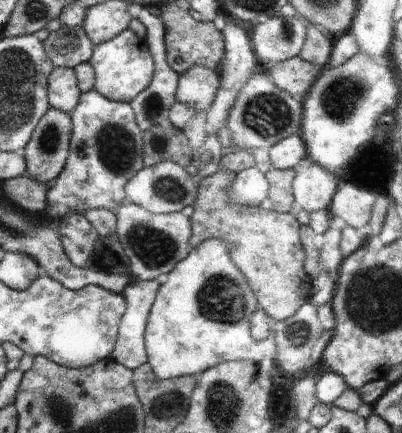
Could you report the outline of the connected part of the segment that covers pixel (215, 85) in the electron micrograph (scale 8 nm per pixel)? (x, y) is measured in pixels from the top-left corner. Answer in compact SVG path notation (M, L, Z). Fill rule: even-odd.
M192 66L184 74L179 74L176 103L188 104L198 113L210 108L220 86L219 70L206 66Z

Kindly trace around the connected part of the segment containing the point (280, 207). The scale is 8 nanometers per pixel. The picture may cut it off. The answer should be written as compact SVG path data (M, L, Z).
M270 169L266 172L269 182L268 198L274 204L276 212L290 213L295 209L294 197L292 194L292 182L296 176L294 169L280 170Z

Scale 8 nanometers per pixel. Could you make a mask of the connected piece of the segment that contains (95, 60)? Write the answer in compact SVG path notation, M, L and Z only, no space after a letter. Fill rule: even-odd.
M129 28L118 36L94 47L89 63L95 72L94 90L108 100L129 103L140 95L155 76L155 60L148 51L146 39L136 36Z

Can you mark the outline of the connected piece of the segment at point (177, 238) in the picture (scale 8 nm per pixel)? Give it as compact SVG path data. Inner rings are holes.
M125 202L116 212L116 234L131 265L136 281L151 281L160 274L168 274L191 251L189 238L192 222L180 212L156 214L136 204Z

